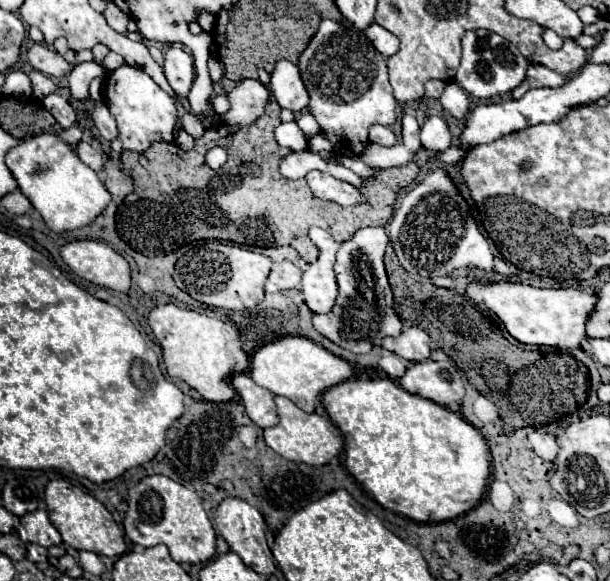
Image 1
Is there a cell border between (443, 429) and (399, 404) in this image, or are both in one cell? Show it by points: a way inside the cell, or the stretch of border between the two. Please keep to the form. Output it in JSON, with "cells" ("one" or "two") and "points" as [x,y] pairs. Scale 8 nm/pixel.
{"cells":"one","points":[[417,418]]}

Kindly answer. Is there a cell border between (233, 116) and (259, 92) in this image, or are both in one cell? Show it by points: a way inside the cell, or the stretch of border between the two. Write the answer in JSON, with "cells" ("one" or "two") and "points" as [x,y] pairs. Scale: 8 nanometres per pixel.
{"cells":"one","points":[[242,98]]}

